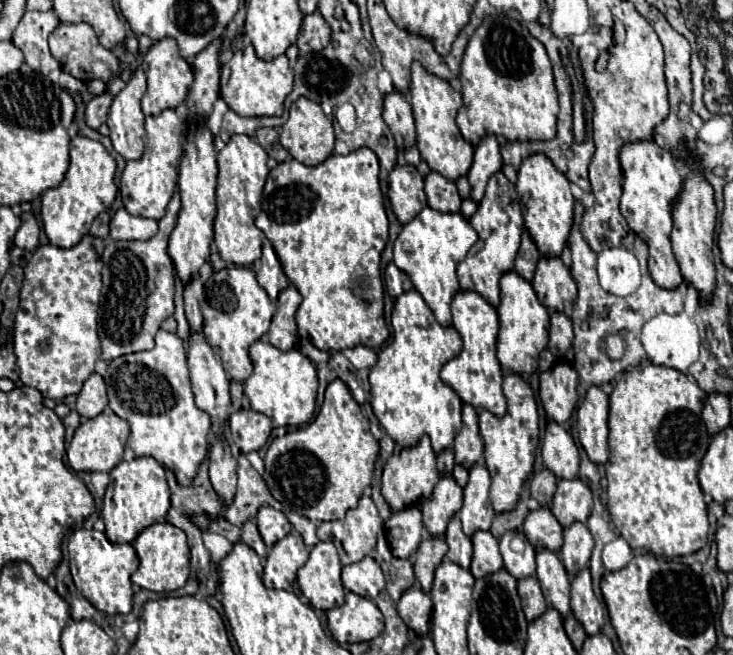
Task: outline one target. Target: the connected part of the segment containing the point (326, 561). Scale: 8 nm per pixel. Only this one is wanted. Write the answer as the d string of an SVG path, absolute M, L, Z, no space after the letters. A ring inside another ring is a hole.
M320 541L314 545L310 559L298 569L298 583L304 597L314 609L334 609L344 605L344 587L340 581L342 563L334 543Z

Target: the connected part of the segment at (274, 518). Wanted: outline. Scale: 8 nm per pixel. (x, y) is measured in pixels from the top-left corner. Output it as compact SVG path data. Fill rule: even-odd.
M270 505L260 507L260 511L256 515L256 521L258 521L258 529L260 529L260 535L266 543L266 547L272 547L276 541L284 539L292 529L286 515L282 511L270 507Z

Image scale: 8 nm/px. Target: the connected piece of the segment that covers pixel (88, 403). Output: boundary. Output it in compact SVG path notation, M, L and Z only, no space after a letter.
M92 373L88 377L88 381L84 383L82 391L78 393L78 401L76 401L76 411L90 419L96 417L98 413L104 411L104 407L108 405L108 397L106 397L106 383L98 373Z

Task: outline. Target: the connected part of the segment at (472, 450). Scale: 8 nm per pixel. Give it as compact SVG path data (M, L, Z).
M472 405L462 407L462 429L454 441L456 463L470 469L482 459L484 443L478 429L478 411Z

